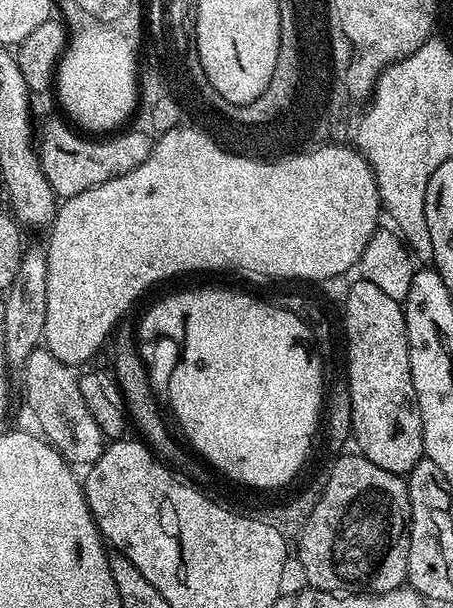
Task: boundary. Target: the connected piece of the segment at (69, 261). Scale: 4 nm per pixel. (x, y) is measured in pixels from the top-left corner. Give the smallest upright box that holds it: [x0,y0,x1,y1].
[44,125,384,368]

